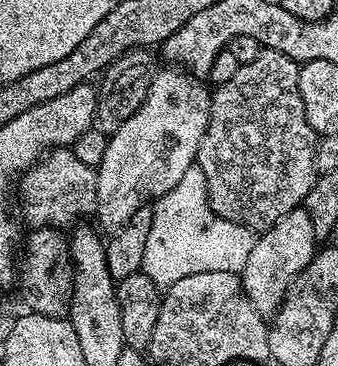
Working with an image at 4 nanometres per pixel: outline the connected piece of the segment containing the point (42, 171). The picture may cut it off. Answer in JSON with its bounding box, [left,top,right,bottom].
[18,147,98,229]

